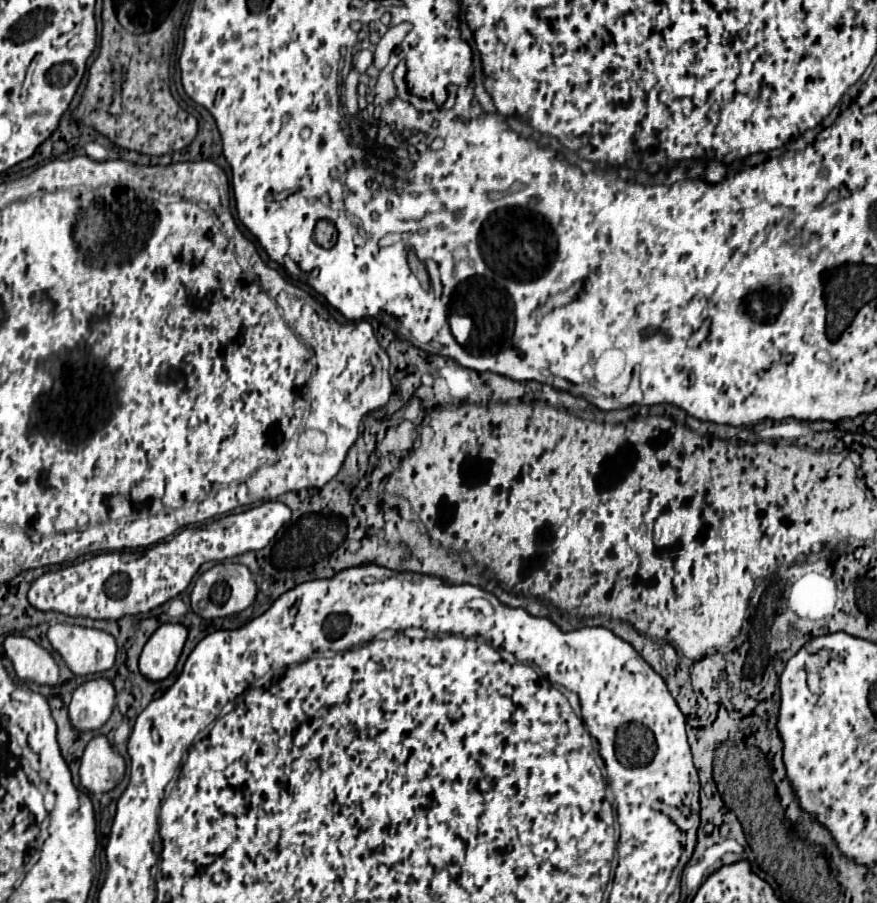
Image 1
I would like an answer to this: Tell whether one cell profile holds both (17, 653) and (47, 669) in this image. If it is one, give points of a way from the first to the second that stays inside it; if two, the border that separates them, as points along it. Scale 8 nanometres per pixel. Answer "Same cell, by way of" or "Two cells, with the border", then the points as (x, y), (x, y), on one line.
Same cell, by way of (30, 666)

